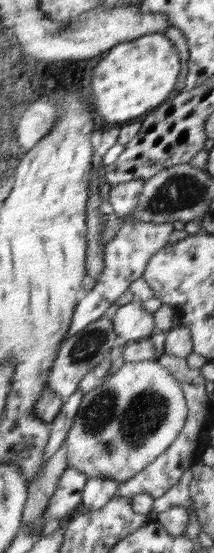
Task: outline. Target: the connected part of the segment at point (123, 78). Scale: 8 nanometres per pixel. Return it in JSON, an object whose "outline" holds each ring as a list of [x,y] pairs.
{"outline":[[[163,33],[147,34],[133,41],[120,43],[93,68],[91,74],[92,107],[107,126],[125,123],[166,102],[175,88],[175,76],[181,70],[177,50]]]}

